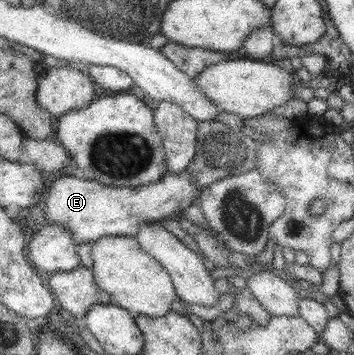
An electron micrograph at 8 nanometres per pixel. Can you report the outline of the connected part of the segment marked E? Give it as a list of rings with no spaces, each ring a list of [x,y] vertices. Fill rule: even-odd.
[[[186,171],[180,174],[166,173],[158,182],[139,187],[108,186],[94,180],[78,178],[78,176],[64,176],[64,178],[57,178],[52,186],[48,186],[46,202],[40,212],[44,217],[46,212],[46,224],[52,223],[58,227],[64,227],[72,233],[77,244],[92,243],[103,236],[134,237],[145,224],[166,224],[169,219],[176,220],[183,215],[186,208],[197,204],[201,191],[201,186],[196,184],[192,174]]]

